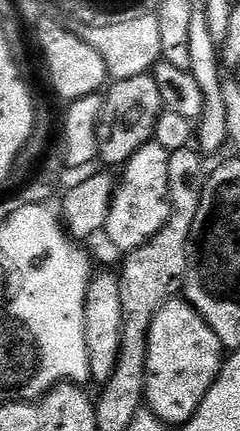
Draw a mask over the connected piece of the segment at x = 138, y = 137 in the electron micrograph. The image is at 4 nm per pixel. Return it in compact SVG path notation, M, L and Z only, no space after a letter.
M146 72L133 75L133 79L111 81L109 88L102 94L102 99L101 115L95 128L98 160L107 165L122 167L142 145L154 138L157 119L164 111L161 91L157 91L154 76Z

